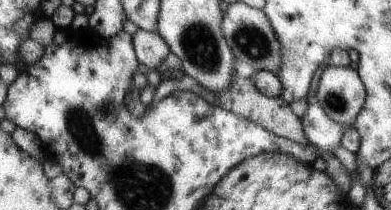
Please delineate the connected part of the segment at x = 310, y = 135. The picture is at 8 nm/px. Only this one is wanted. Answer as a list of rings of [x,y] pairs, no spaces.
[[[308,93],[305,99],[308,104],[301,120],[306,138],[318,149],[331,152],[339,145],[340,135],[343,135],[345,128],[349,125],[344,126],[329,119],[317,103],[316,97],[311,93]]]

